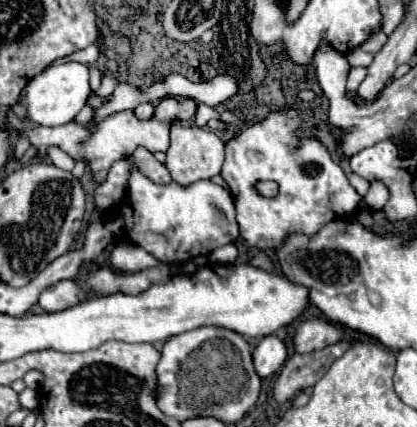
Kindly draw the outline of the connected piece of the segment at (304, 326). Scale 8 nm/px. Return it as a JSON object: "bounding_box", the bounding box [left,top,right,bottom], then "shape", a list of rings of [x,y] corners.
{"bounding_box":[294,320,342,354],"shape":[[[304,320],[298,324],[294,334],[294,352],[308,354],[320,348],[326,348],[330,344],[336,344],[340,340],[342,332],[326,320]]]}

